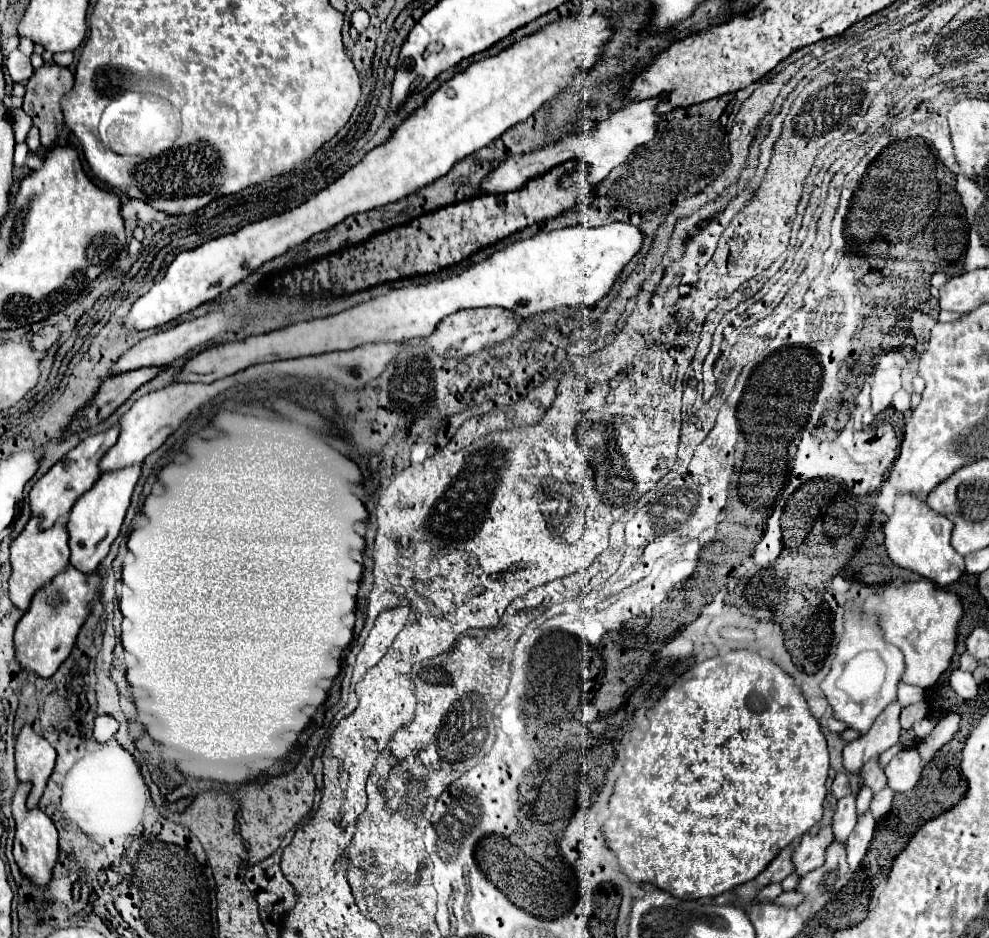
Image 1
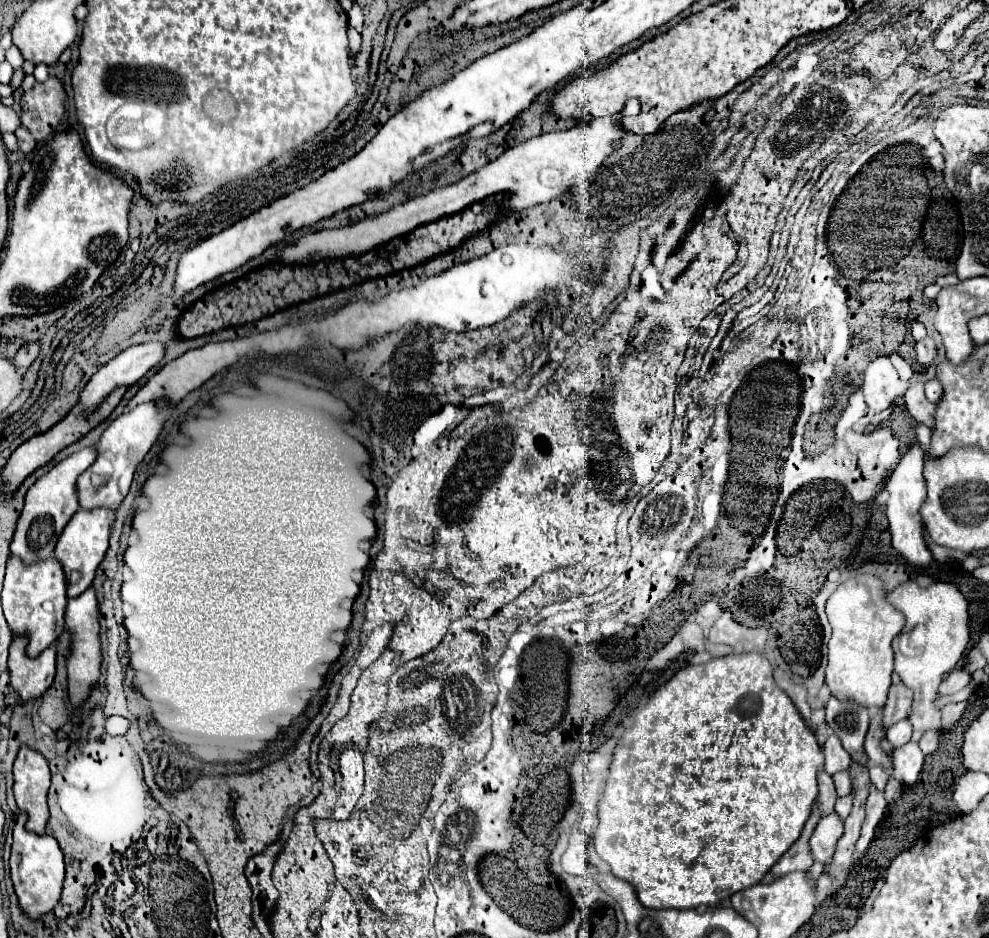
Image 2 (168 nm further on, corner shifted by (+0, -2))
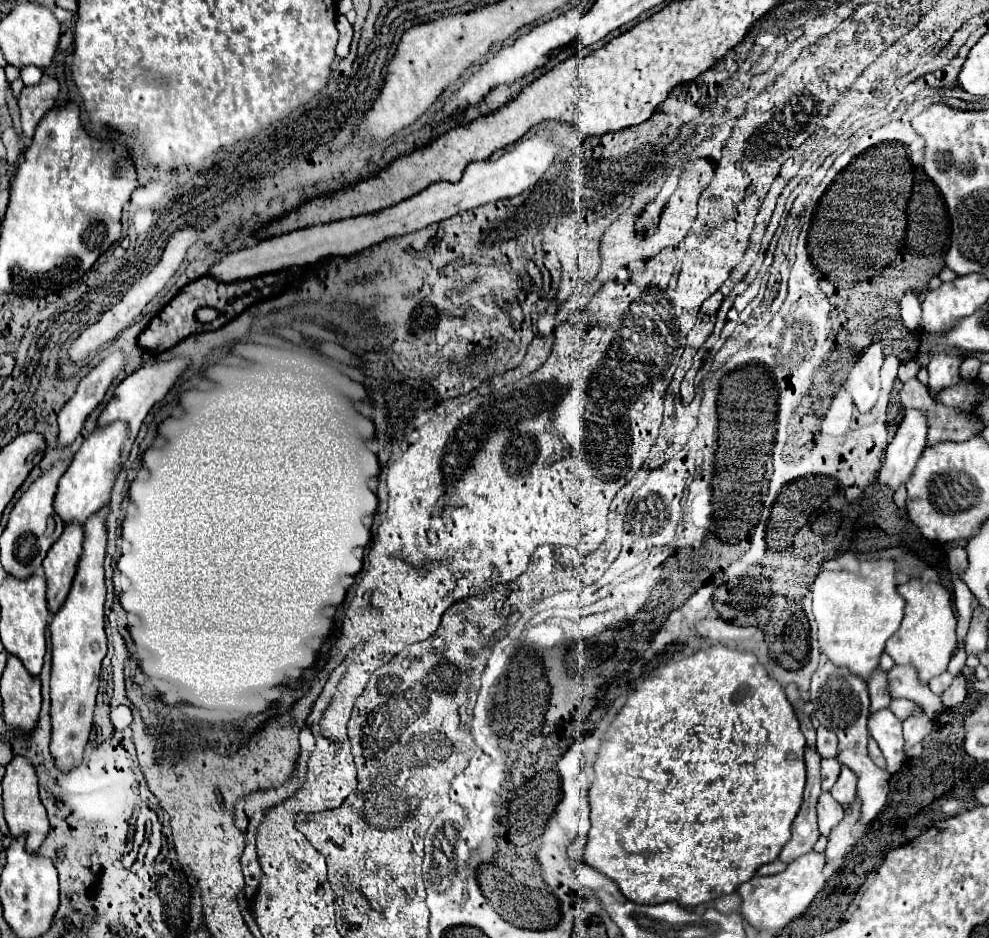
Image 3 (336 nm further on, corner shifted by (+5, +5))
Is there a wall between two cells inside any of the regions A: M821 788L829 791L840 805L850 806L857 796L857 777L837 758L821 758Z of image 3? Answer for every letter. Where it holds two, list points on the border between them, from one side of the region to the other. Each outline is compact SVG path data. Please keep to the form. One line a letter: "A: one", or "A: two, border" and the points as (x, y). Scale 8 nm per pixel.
A: two, border (841, 764), (839, 775), (829, 791)

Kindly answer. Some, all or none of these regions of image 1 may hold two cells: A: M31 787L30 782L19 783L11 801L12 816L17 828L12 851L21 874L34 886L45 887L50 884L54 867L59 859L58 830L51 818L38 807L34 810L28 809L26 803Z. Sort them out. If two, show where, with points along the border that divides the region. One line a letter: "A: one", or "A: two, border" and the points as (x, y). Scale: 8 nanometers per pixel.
A: one

